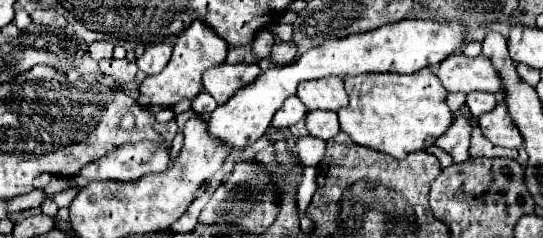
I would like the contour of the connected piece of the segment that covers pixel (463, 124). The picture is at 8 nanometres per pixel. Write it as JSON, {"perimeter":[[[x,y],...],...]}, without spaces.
{"perimeter":[[[465,113],[465,115],[457,115],[457,121],[449,127],[449,131],[443,137],[435,141],[435,145],[445,149],[453,157],[453,163],[463,163],[469,157],[469,139],[471,139],[471,121],[469,121],[469,115]]]}

